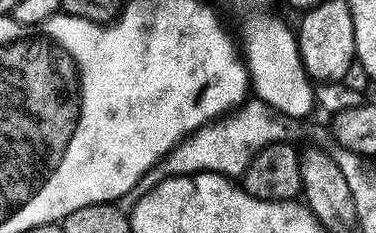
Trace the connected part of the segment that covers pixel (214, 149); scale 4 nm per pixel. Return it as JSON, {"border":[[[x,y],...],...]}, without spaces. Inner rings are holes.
{"border":[[[248,98],[240,109],[208,123],[206,127],[200,127],[195,134],[176,144],[168,155],[163,156],[155,166],[143,174],[138,190],[150,191],[166,179],[178,175],[199,175],[203,171],[214,175],[241,177],[257,157],[257,153],[261,153],[261,149],[265,149],[270,143],[294,144],[295,139],[302,137],[303,126],[300,120],[291,119],[285,113],[273,109],[264,99]]]}

